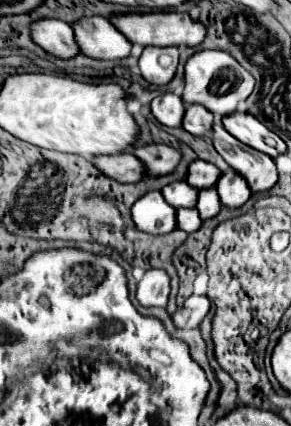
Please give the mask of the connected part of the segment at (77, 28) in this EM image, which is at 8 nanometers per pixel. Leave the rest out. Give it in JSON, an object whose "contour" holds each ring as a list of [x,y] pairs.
{"contour":[[[86,17],[72,25],[72,29],[86,57],[116,61],[130,55],[132,43],[104,17]]]}

